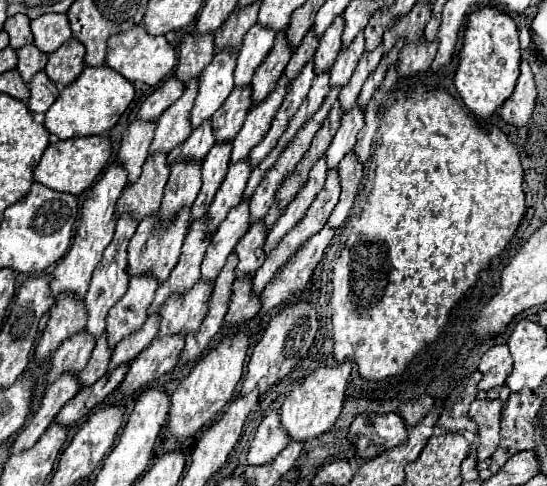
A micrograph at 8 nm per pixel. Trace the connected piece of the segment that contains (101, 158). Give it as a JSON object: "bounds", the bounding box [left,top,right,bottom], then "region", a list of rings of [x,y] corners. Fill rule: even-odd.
{"bounds":[33,135,111,195],"region":[[[105,135],[57,141],[45,149],[39,165],[33,169],[33,179],[53,191],[81,195],[85,189],[93,185],[101,169],[107,165],[109,157],[111,157],[111,143],[109,143],[109,137]]]}

